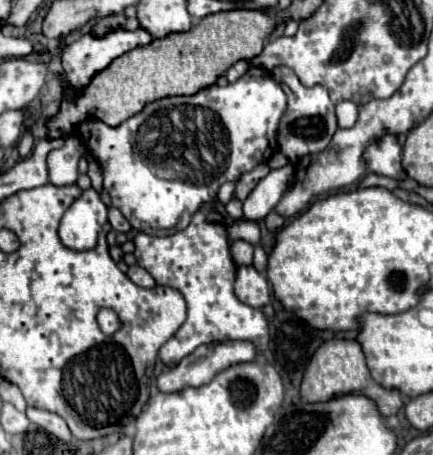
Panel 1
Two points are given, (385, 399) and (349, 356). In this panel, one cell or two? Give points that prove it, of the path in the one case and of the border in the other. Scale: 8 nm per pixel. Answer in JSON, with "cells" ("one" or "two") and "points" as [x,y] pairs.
{"cells":"one","points":[[362,379]]}

